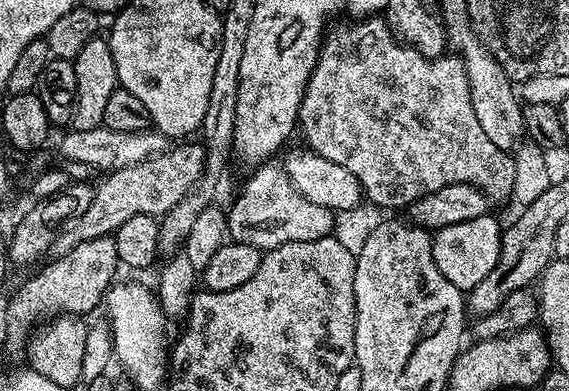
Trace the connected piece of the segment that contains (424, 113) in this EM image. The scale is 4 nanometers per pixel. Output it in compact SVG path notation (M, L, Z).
M354 18L350 24L338 24L325 33L321 48L318 49L318 61L316 62L312 74L308 78L308 86L304 90L304 98L300 102L298 111L297 127L300 129L300 136L304 139L305 147L317 156L328 158L328 162L336 162L336 166L344 166L344 170L354 174L362 187L363 197L367 201L379 204L382 208L402 208L405 209L411 204L415 204L420 198L424 198L432 190L440 190L440 186L448 186L456 182L464 182L476 186L491 201L509 201L514 194L514 179L516 170L514 169L513 155L500 146L494 145L484 134L484 129L480 127L480 122L476 118L476 110L472 110L472 94L468 90L468 74L464 70L464 62L456 54L443 54L437 56L435 60L430 60L424 54L420 54L415 48L411 48L402 43L394 31L387 26L382 18Z

